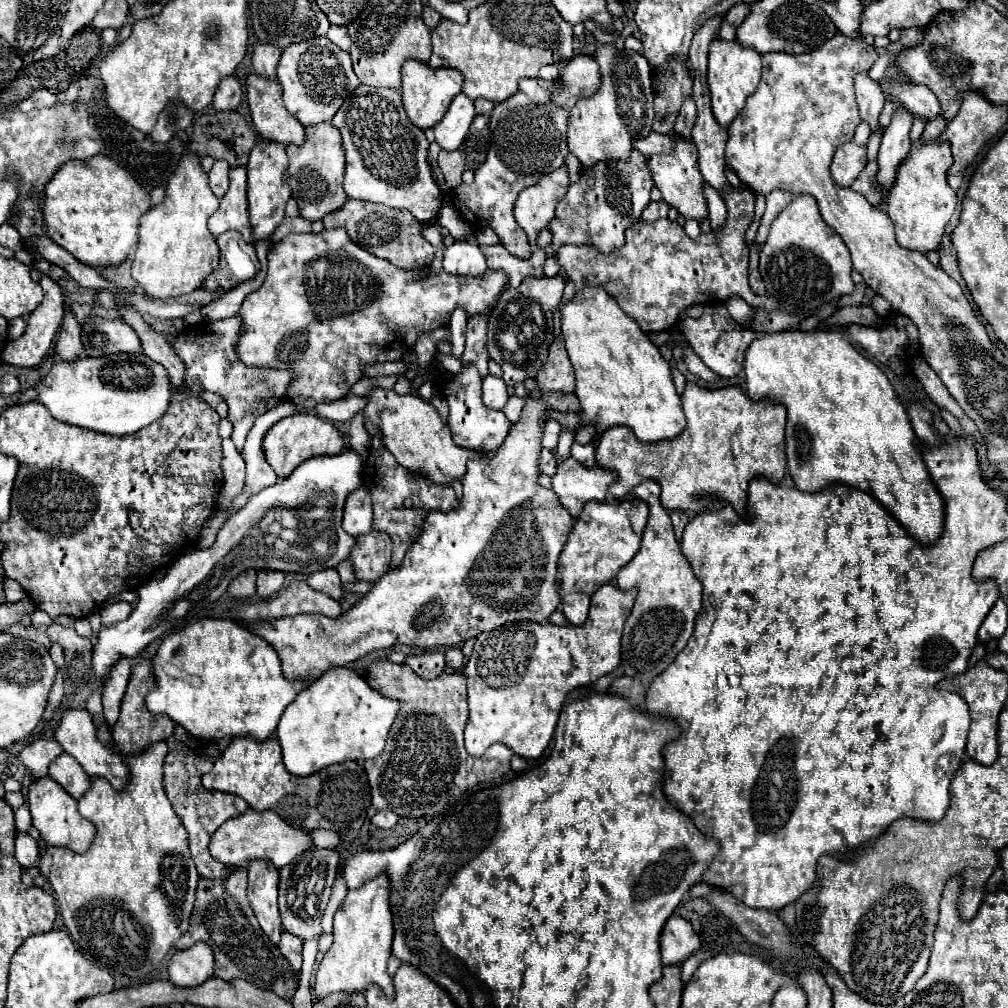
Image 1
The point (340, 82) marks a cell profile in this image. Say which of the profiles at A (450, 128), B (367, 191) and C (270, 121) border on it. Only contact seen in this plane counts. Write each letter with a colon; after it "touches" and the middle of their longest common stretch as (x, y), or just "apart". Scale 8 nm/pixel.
A: apart
B: touches (344, 101)
C: touches (285, 105)

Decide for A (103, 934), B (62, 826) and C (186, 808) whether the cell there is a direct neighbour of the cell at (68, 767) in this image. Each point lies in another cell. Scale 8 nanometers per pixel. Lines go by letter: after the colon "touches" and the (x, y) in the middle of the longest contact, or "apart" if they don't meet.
A: touches (86, 790)
B: touches (62, 787)
C: apart

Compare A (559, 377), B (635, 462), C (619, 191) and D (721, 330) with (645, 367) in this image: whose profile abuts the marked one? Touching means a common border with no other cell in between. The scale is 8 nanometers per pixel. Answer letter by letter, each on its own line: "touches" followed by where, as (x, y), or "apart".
A: touches (570, 362)
B: touches (652, 441)
C: apart
D: apart

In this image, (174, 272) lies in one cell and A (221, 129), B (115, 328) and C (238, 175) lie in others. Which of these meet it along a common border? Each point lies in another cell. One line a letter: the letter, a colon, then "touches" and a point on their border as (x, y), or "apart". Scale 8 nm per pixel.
A: touches (193, 154)
B: apart
C: touches (208, 220)

